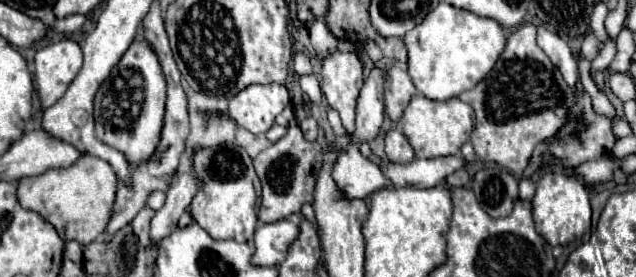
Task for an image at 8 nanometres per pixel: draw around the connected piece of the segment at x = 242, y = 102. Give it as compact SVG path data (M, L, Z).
M249 85L229 101L229 115L237 121L237 125L249 129L251 133L265 133L287 103L289 93L285 85Z

